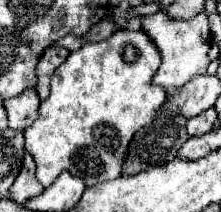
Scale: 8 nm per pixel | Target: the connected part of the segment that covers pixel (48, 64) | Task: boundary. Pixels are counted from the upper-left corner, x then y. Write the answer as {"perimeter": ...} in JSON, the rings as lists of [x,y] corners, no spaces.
{"perimeter":[[[50,46],[42,54],[42,58],[40,58],[38,66],[36,66],[36,76],[38,76],[36,92],[38,92],[40,100],[48,98],[48,94],[50,94],[50,76],[68,58],[68,54],[70,52],[66,48],[60,48],[60,46]]]}

